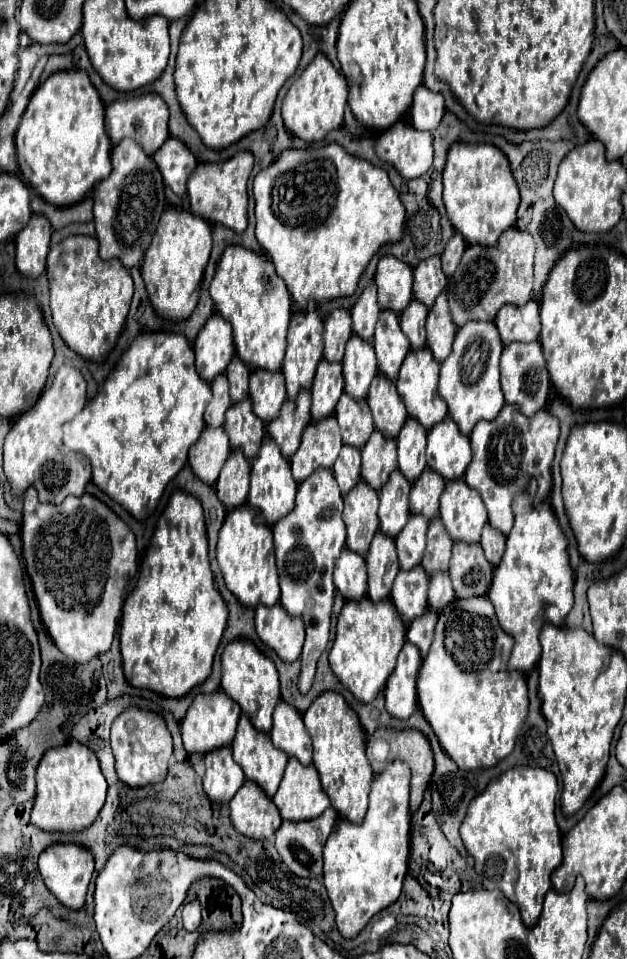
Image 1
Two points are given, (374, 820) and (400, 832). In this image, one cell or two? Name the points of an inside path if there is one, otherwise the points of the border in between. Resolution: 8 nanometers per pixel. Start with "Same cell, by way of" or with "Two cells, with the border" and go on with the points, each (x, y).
Same cell, by way of (400, 838)

